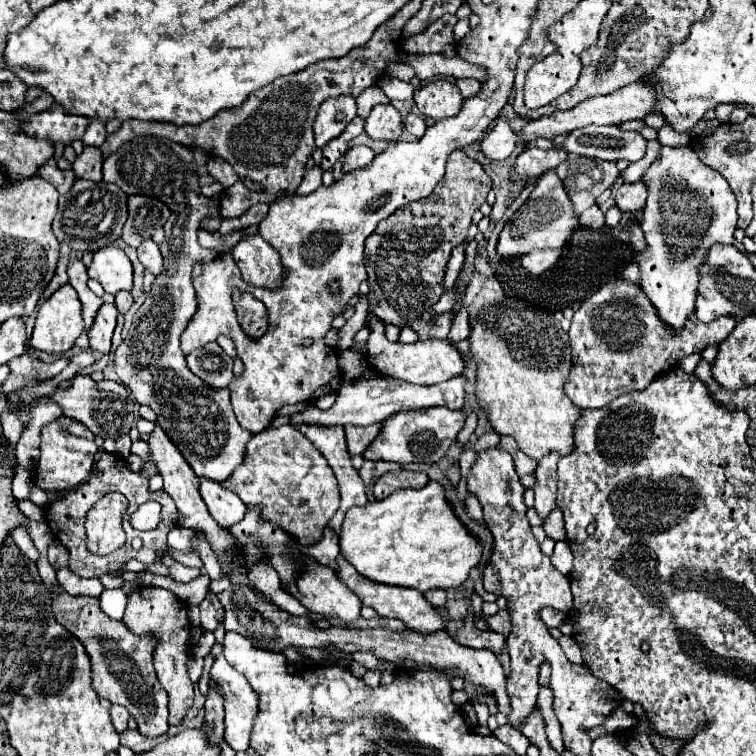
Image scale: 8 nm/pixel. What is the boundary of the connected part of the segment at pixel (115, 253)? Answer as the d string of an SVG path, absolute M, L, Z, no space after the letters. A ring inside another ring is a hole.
M105 246L95 252L93 264L89 266L89 278L101 282L105 292L117 294L119 290L131 290L133 286L133 266L125 250L115 246Z

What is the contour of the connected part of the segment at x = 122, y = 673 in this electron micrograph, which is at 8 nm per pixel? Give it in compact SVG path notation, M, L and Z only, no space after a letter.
M65 590L53 592L53 614L61 626L65 626L75 638L81 640L93 670L93 690L111 700L113 704L121 704L129 710L129 714L137 720L139 732L153 738L167 732L167 694L163 686L157 682L151 656L157 648L155 634L133 634L123 622L111 620L99 606L99 598L93 596L71 596Z

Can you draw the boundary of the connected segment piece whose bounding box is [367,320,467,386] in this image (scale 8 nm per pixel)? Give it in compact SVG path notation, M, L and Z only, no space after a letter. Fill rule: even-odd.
M369 320L367 326L371 328L369 336L369 366L379 374L379 376L389 376L413 384L439 384L449 378L461 376L465 372L465 360L455 344L449 340L425 340L425 342L413 342L413 344L401 344L401 342L389 342L385 336L385 328L381 320Z

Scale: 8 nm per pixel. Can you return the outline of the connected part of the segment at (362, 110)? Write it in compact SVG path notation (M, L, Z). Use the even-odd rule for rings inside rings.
M371 86L369 90L363 90L363 94L357 98L357 108L359 108L359 116L367 118L371 108L377 104L387 104L389 98L383 94L383 90L379 86Z

